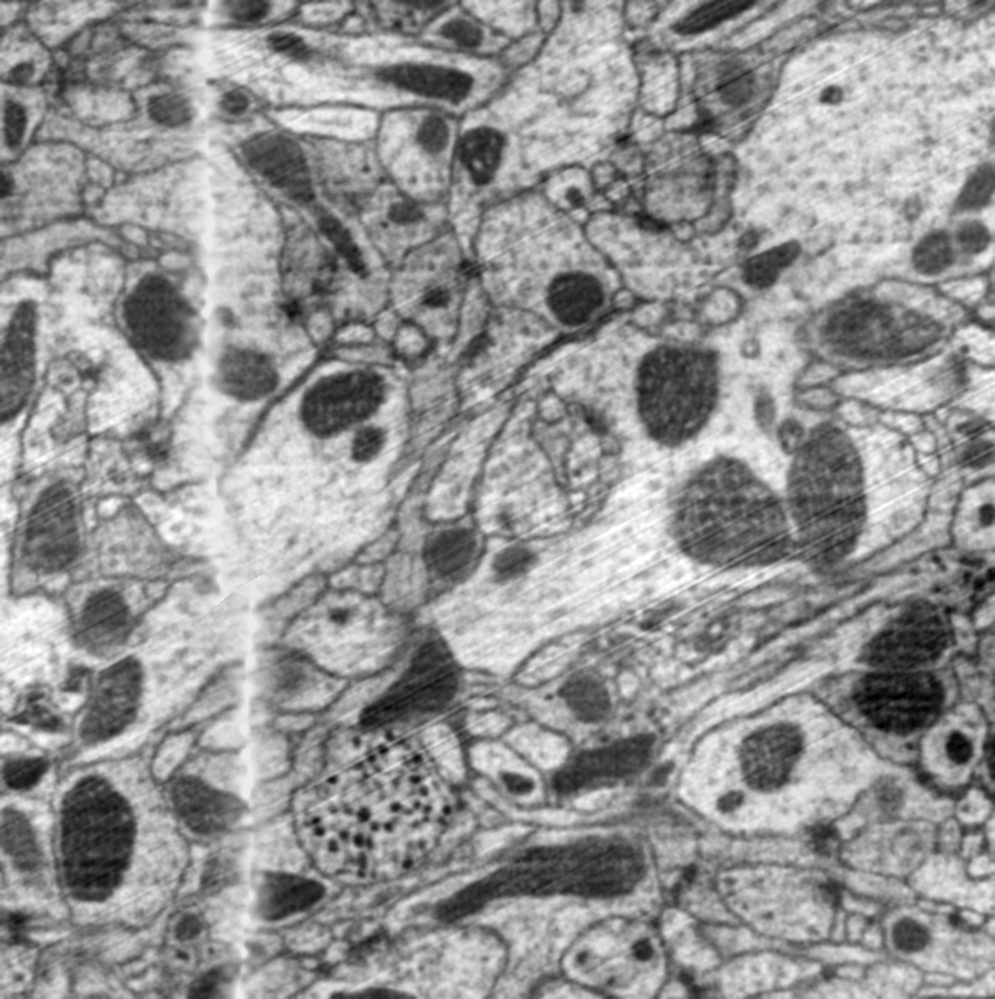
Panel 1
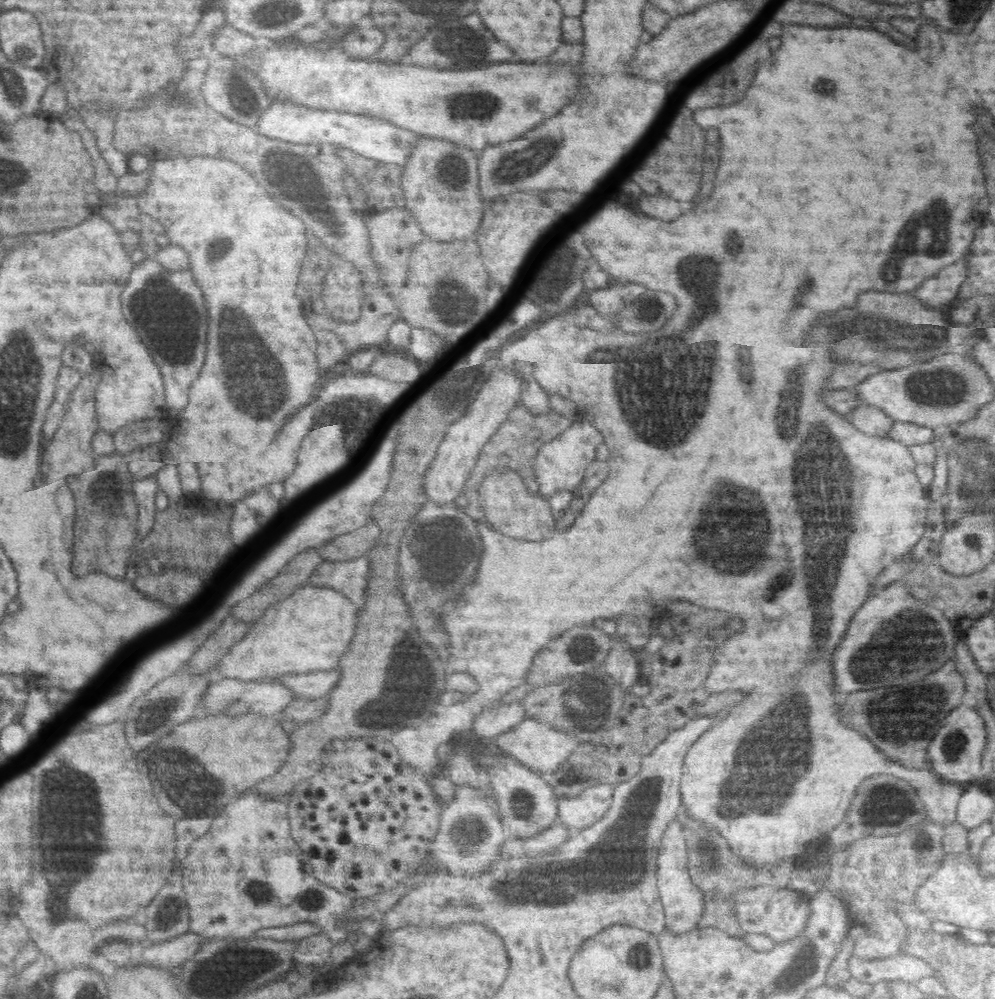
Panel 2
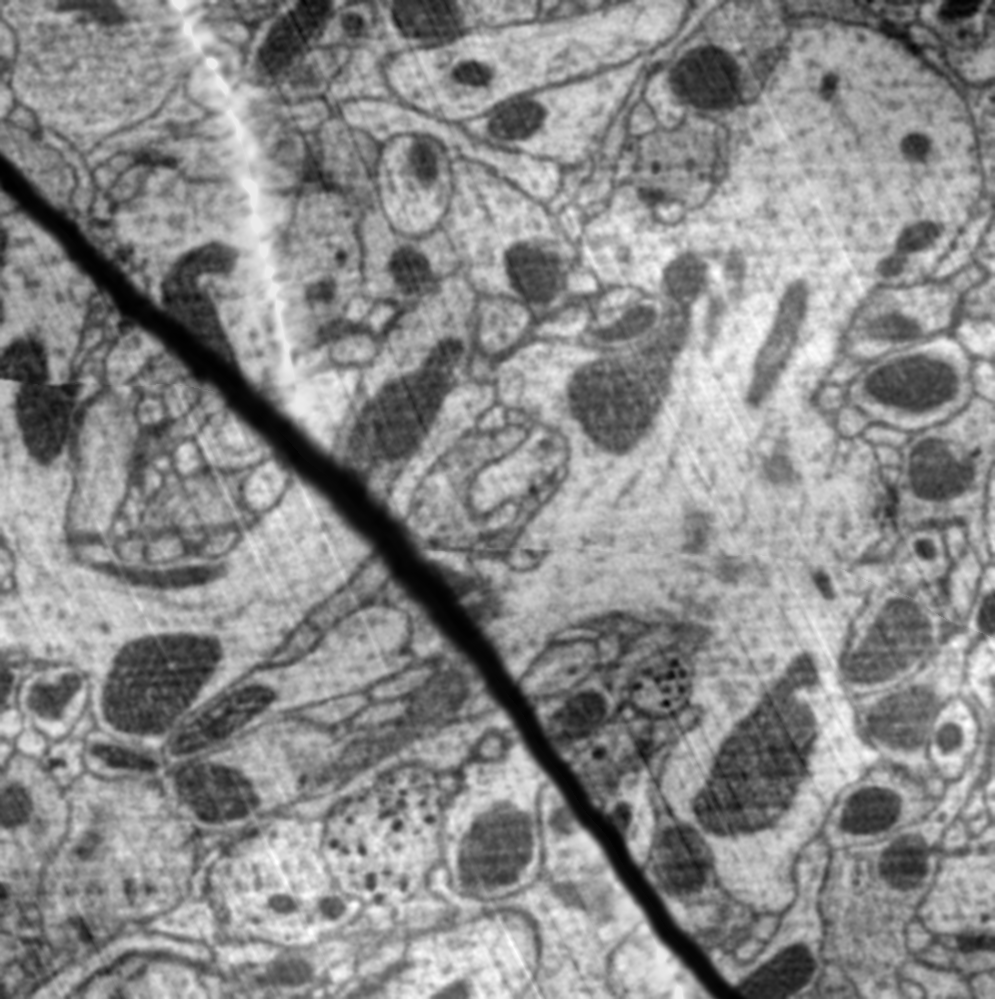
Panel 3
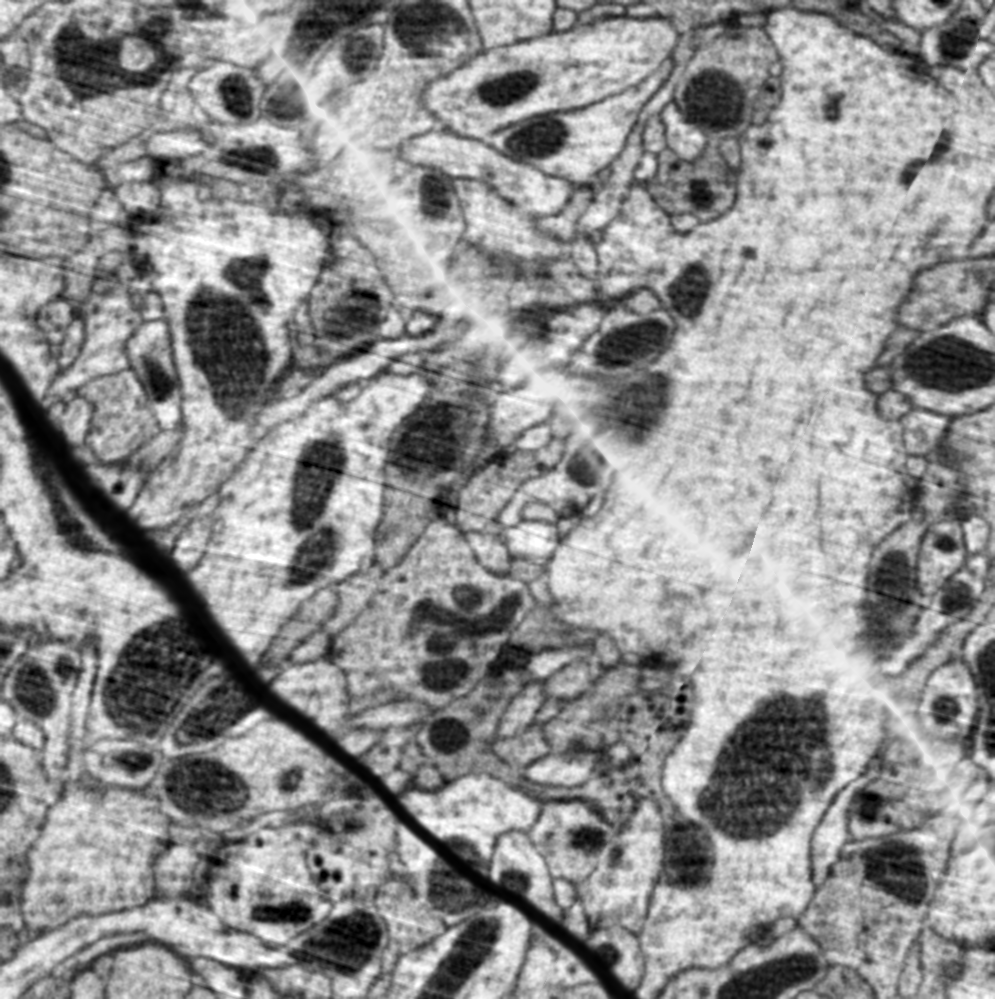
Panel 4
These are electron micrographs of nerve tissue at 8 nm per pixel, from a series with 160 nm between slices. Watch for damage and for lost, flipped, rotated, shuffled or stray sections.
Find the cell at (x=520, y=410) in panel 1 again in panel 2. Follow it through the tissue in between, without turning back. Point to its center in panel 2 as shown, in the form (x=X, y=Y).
(x=513, y=512)

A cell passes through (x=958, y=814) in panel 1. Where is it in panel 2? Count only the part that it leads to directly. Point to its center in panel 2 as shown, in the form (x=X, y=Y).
(x=976, y=806)

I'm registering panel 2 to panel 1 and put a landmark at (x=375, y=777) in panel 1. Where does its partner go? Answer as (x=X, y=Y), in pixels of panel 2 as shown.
(x=363, y=782)

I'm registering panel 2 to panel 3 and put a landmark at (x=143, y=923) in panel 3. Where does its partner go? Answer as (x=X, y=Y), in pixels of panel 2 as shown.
(x=118, y=904)

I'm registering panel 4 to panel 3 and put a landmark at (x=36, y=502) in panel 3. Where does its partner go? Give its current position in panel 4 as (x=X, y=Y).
(x=33, y=494)

